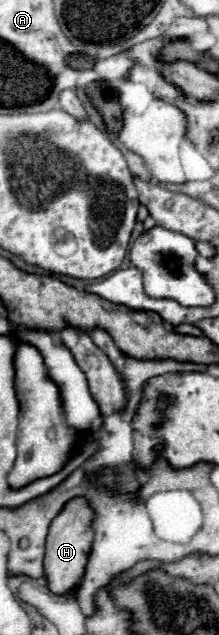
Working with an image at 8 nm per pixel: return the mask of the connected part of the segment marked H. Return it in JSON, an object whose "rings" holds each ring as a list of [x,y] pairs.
{"rings":[[[74,497],[66,501],[62,511],[54,517],[48,539],[46,539],[46,557],[44,557],[44,571],[48,579],[48,587],[52,593],[68,593],[72,591],[80,581],[86,571],[94,531],[92,531],[92,519],[94,519],[94,509],[90,507],[86,497]]]}

